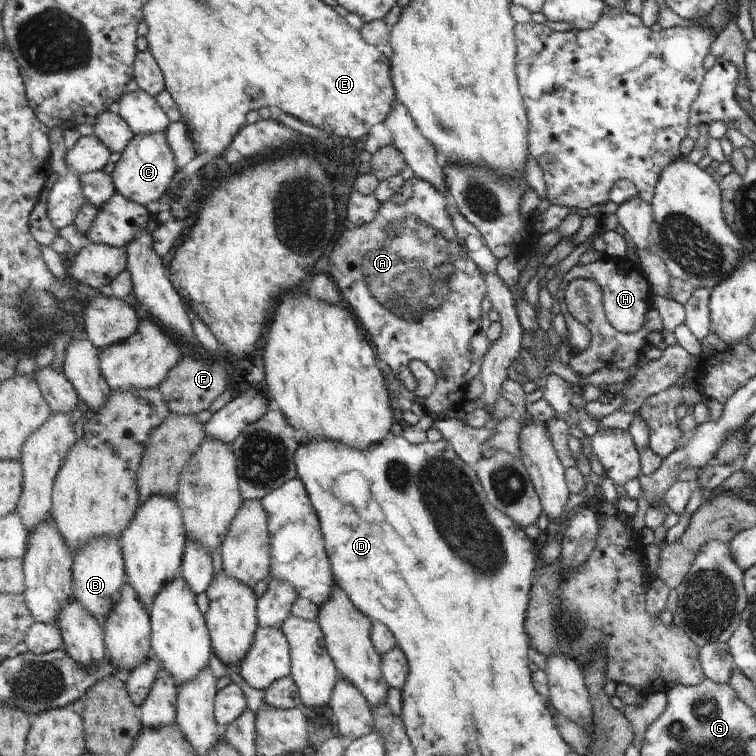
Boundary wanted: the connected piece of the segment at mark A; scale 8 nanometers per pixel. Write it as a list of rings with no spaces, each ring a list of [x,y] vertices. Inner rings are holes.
[[[416,175],[411,179],[408,179],[404,186],[401,188],[400,193],[393,196],[387,203],[383,203],[379,214],[377,214],[377,220],[373,224],[365,224],[365,226],[348,226],[345,232],[342,232],[341,236],[333,243],[333,247],[329,251],[330,254],[330,275],[334,280],[339,290],[341,290],[342,296],[345,296],[345,304],[352,310],[354,316],[361,320],[362,327],[365,328],[366,334],[373,342],[373,348],[377,348],[377,358],[386,363],[392,370],[395,378],[404,383],[404,386],[411,392],[417,390],[417,378],[415,374],[411,372],[409,364],[413,360],[421,360],[427,367],[429,367],[436,375],[436,385],[434,390],[423,404],[427,414],[443,414],[449,408],[449,394],[457,394],[458,399],[464,399],[463,393],[463,374],[469,370],[471,362],[469,362],[469,352],[467,352],[467,342],[469,338],[479,330],[479,318],[481,318],[481,312],[479,312],[479,304],[483,304],[483,298],[486,298],[485,292],[487,291],[487,285],[484,283],[484,274],[480,268],[477,268],[476,264],[473,264],[472,260],[461,248],[456,238],[456,233],[453,232],[453,226],[449,222],[449,208],[447,208],[447,196],[437,190],[433,184],[421,180],[421,177]]]

